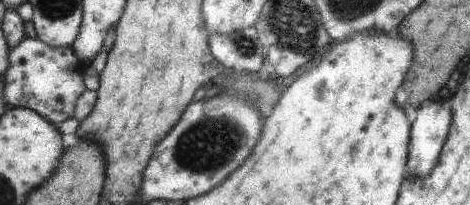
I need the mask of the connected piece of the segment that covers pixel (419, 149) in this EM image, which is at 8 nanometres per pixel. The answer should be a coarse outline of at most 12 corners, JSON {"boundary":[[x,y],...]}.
{"boundary":[[429,102],[411,119],[407,172],[435,168],[451,126],[447,102]]}

